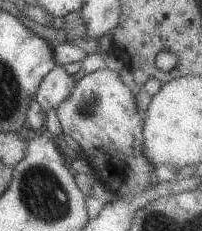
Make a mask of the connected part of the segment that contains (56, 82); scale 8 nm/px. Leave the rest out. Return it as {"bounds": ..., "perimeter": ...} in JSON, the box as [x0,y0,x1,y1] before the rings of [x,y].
{"bounds":[34,66,80,111],"perimeter":[[[55,66],[41,80],[34,100],[43,111],[55,109],[71,93],[80,74],[69,76],[62,67]]]}

